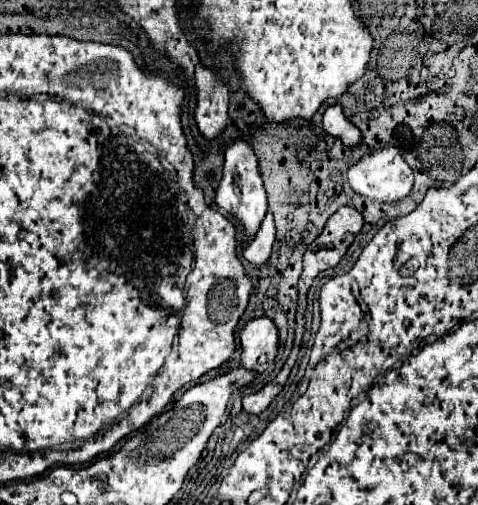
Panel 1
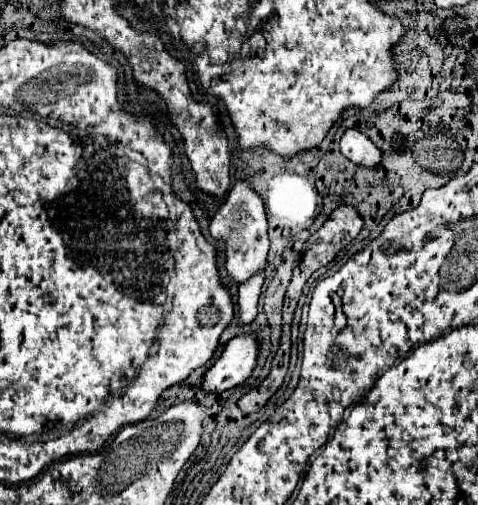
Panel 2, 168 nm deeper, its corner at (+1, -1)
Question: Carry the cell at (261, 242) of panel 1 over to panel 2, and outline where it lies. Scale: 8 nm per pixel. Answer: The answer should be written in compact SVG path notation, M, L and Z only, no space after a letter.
M258 270L238 286L238 318L242 324L250 324L256 318L262 284L264 284L264 270Z

